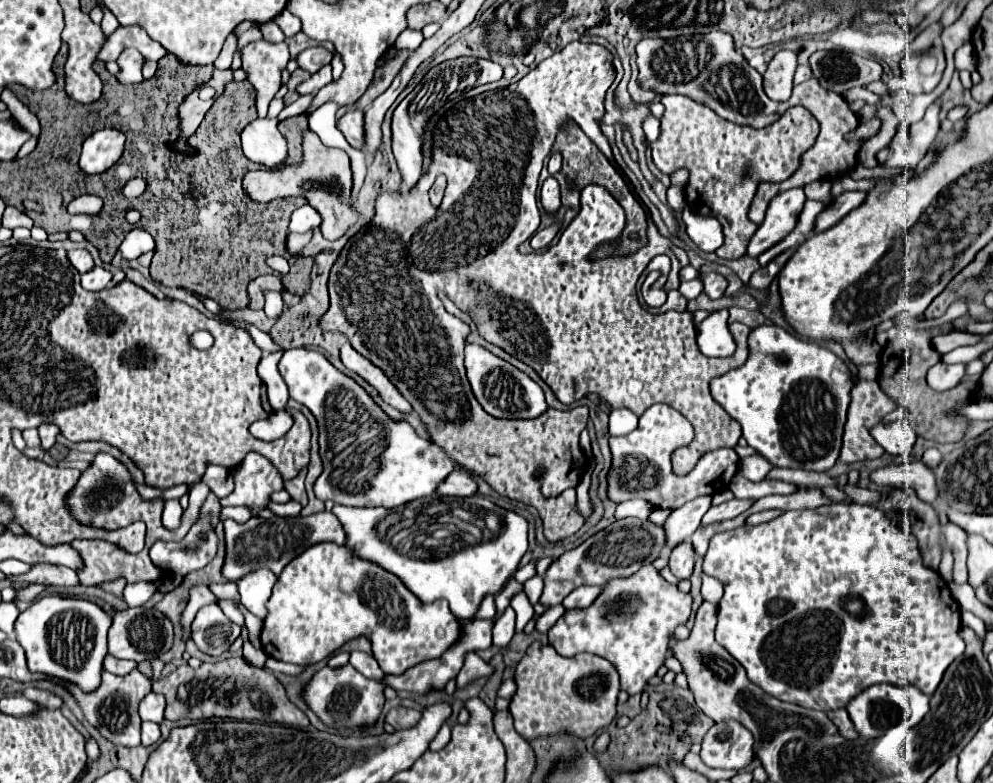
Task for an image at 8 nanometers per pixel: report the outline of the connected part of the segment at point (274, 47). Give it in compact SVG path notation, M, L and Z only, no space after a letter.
M261 39L245 45L239 53L243 69L251 75L249 81L257 89L259 117L265 117L271 99L281 87L281 69L289 61L289 49L285 43L271 43Z

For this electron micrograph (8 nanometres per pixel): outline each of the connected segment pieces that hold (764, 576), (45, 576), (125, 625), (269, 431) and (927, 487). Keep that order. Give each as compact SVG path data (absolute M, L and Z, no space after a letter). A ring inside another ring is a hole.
M825 505L819 509L805 509L805 511L785 511L781 517L761 523L761 525L741 525L733 531L717 533L711 543L709 551L703 561L703 571L715 579L719 579L725 585L725 595L719 601L719 623L717 623L717 633L715 639L721 643L747 671L747 677L759 685L765 693L789 701L807 709L817 709L817 711L831 711L831 709L841 709L859 695L863 689L879 683L889 683L889 685L901 685L901 687L917 687L925 695L933 695L937 689L945 669L965 651L965 643L959 637L961 629L961 617L959 617L959 605L951 597L947 585L943 587L943 577L925 567L917 549L915 537L911 537L901 525L883 511L873 509L871 505Z
M37 563L33 569L21 577L9 577L11 581L21 579L29 583L45 583L45 585L79 585L77 573L63 565L51 565L51 563Z
M125 609L113 615L113 625L109 629L109 653L117 659L131 659L135 663L145 659L155 659L165 653L173 643L173 625L157 609Z
M283 409L269 415L269 419L259 419L249 427L250 433L260 440L279 439L287 433L293 425L293 417Z
M921 461L905 463L905 465L887 465L887 467L875 469L871 473L871 481L881 487L911 489L921 501L927 501L927 503L933 503L937 499L933 469L929 469Z

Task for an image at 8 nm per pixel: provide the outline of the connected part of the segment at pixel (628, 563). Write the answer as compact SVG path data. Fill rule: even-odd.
M621 519L611 523L607 529L595 533L577 549L563 553L559 559L551 563L545 573L545 589L541 595L541 603L545 607L559 605L573 589L581 585L605 585L609 579L629 577L639 571L643 565L653 563L665 545L665 531L651 521L641 519Z

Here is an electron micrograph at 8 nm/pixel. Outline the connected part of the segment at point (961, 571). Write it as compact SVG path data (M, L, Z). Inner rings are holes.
M947 523L943 525L943 539L953 553L953 581L967 583L967 533L955 523Z

